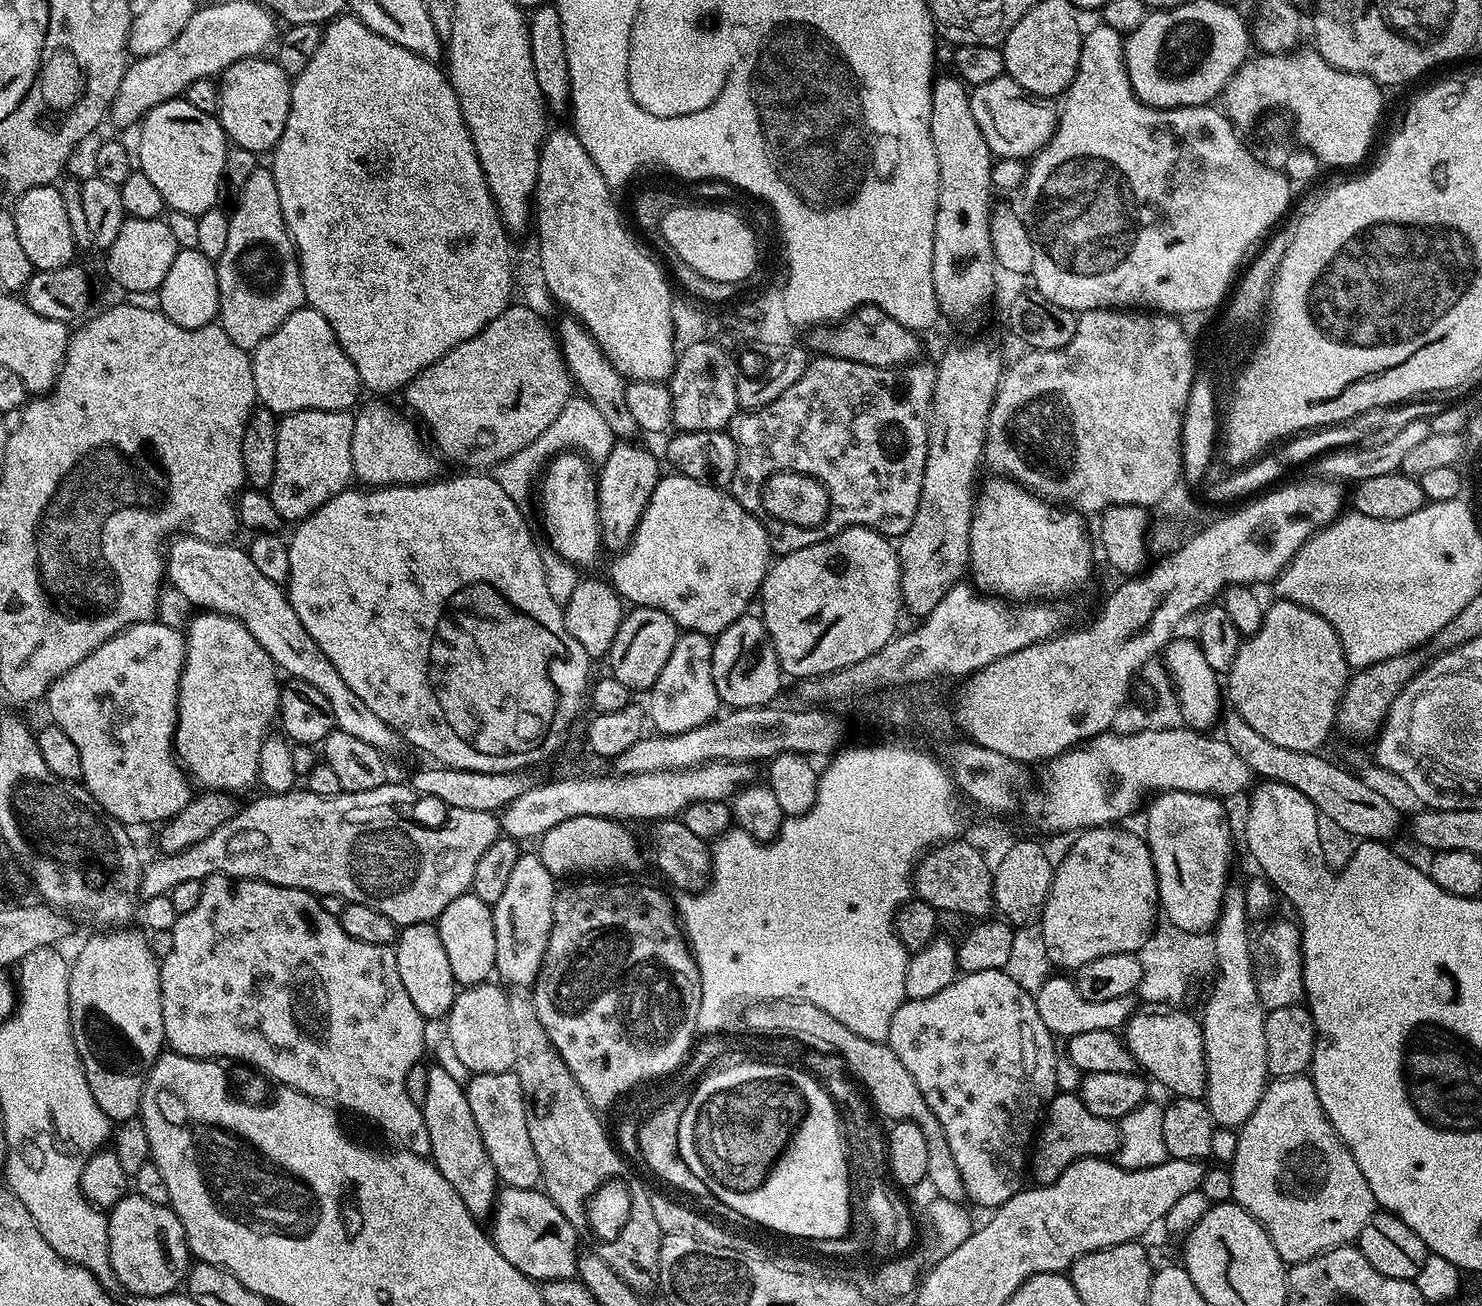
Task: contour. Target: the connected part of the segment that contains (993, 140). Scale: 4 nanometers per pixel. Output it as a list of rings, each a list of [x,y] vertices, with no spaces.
[[[1007,74],[994,78],[994,82],[975,85],[971,89],[968,105],[974,114],[974,122],[978,122],[978,130],[982,130],[982,138],[986,138],[986,146],[990,146],[993,157],[1001,160],[1027,161],[1036,155],[1041,148],[1045,148],[1050,142],[1057,125],[1060,123],[1060,112],[1051,99],[1036,96],[1028,92],[1018,82],[1014,82]]]

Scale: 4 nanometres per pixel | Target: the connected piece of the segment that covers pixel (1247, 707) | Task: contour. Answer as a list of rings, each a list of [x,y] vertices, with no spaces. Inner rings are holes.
[[[1283,598],[1269,603],[1264,609],[1264,621],[1254,635],[1241,643],[1231,672],[1226,676],[1226,696],[1232,699],[1231,707],[1254,730],[1274,746],[1299,752],[1316,752],[1324,739],[1334,730],[1336,707],[1348,684],[1350,669],[1340,639],[1309,608]]]

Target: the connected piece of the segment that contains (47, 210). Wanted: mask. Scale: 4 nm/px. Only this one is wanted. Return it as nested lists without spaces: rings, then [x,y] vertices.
[[[43,184],[34,190],[26,190],[26,194],[16,201],[12,212],[22,250],[26,250],[33,269],[41,272],[53,272],[56,268],[73,263],[75,256],[72,255],[78,251],[76,239],[70,230],[70,218],[66,214],[65,193],[58,189],[51,184]]]

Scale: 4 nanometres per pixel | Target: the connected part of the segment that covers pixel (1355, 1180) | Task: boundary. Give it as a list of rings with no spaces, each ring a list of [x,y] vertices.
[[[1308,1074],[1281,1076],[1267,1085],[1252,1116],[1239,1129],[1230,1171],[1232,1200],[1241,1204],[1266,1229],[1280,1259],[1288,1266],[1330,1248],[1351,1245],[1378,1208],[1366,1178],[1362,1178],[1362,1170],[1358,1170],[1358,1162],[1354,1162],[1354,1154],[1350,1154],[1334,1130],[1326,1110],[1322,1110],[1318,1090],[1314,1090],[1314,1082]]]

